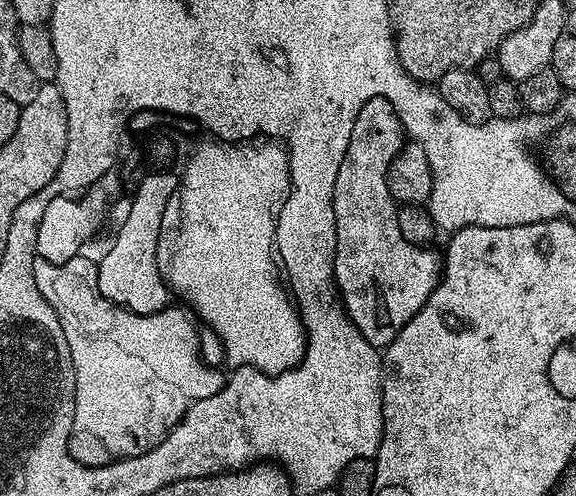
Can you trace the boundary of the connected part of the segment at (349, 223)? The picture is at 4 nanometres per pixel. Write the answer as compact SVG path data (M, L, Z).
M385 97L372 98L367 100L367 104L363 104L363 108L359 112L359 116L355 116L355 128L351 128L351 140L347 144L347 152L343 156L343 164L339 164L339 176L335 176L335 192L333 193L333 207L335 208L335 224L337 225L337 251L335 252L335 260L333 261L333 281L337 287L337 292L341 303L345 305L345 312L349 318L359 328L359 332L370 344L378 348L384 348L392 344L395 336L399 336L399 332L405 325L412 320L413 317L420 312L423 304L427 304L427 300L431 296L431 292L441 282L441 272L443 269L442 259L433 248L422 248L420 245L413 245L400 235L398 220L398 203L394 202L391 192L389 191L389 166L393 162L393 157L399 153L402 146L407 141L405 129L401 127L401 118L395 112L393 104Z

